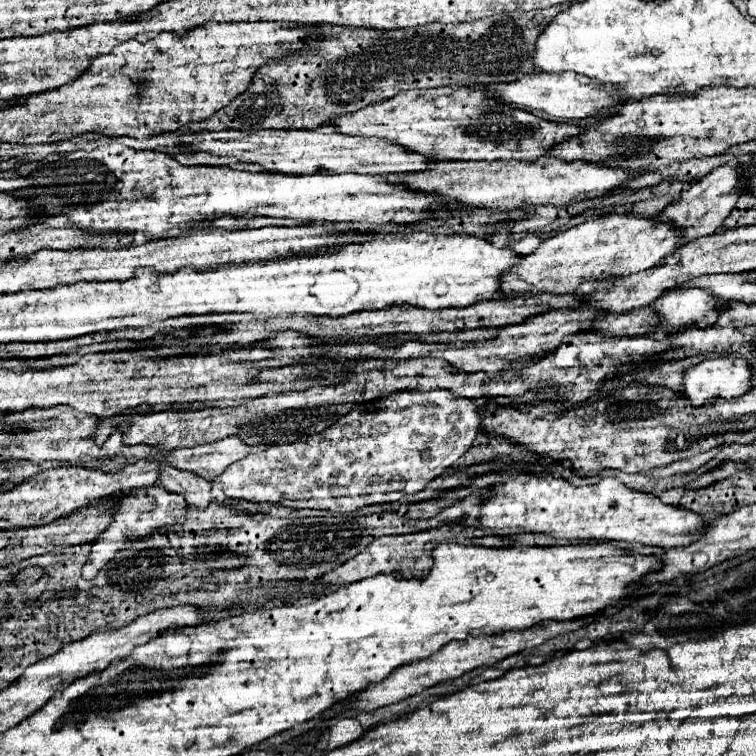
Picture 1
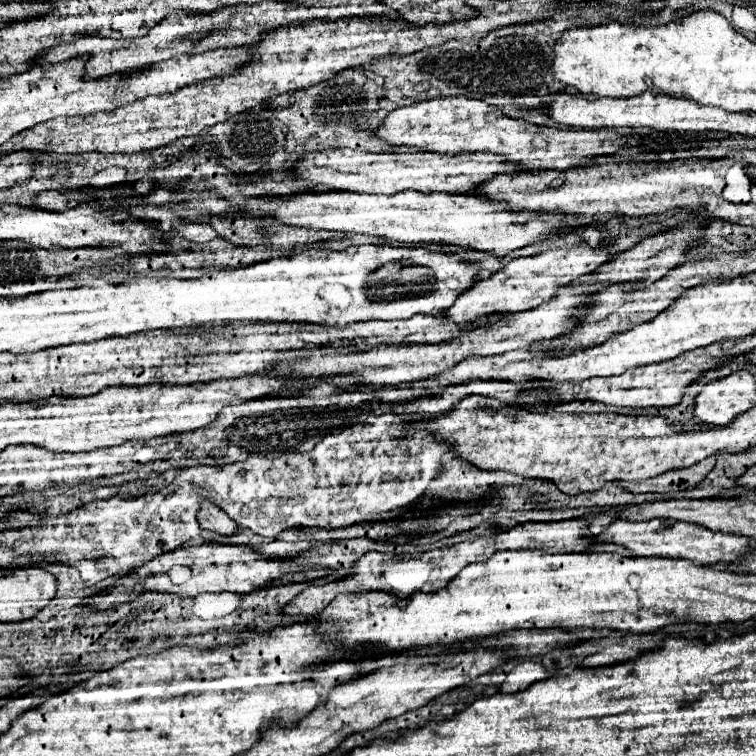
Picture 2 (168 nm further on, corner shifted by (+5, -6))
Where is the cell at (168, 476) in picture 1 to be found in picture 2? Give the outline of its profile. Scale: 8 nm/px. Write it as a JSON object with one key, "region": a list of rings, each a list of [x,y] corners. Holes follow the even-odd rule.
{"region":[[[206,501],[200,511],[202,513],[198,515],[198,519],[200,519],[202,529],[214,531],[218,535],[234,535],[238,531],[238,525],[222,509],[210,505],[210,501]]]}

